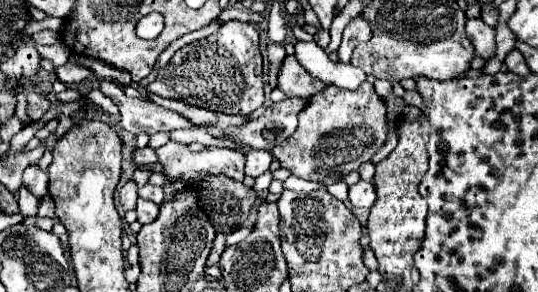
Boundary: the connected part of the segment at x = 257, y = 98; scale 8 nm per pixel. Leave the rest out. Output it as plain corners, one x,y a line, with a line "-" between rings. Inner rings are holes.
227,21
217,33
181,47
171,61
159,69
155,81
147,85
147,91
209,111
233,115
253,113
263,105
261,51
255,27
241,21

